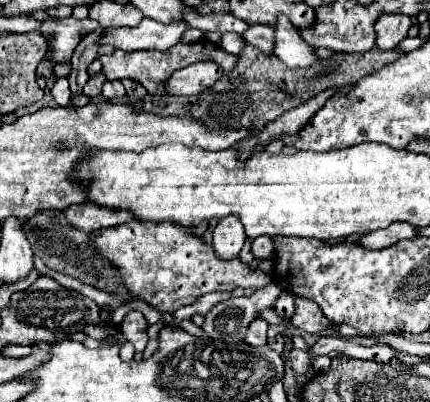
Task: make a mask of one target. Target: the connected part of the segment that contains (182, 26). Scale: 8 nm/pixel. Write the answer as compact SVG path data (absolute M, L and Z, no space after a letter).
M142 18L142 22L134 28L106 28L102 44L110 44L120 50L160 50L166 52L174 44L182 40L182 34L186 32L186 22L170 22L162 24L150 18Z

